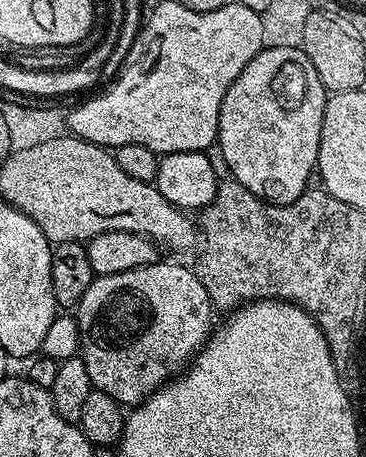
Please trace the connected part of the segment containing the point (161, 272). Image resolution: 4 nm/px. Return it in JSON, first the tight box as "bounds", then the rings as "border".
{"bounds":[73,262,213,406],"border":[[[156,262],[121,274],[96,276],[73,309],[79,327],[78,355],[83,357],[94,391],[109,394],[120,406],[134,406],[168,380],[180,375],[213,331],[213,305],[190,267]]]}

